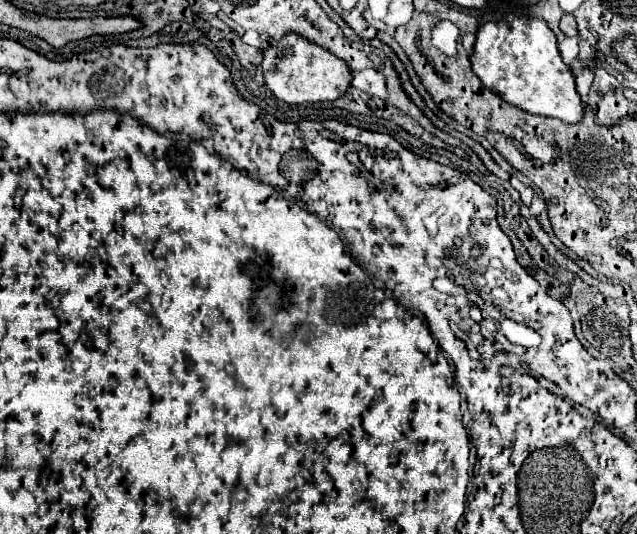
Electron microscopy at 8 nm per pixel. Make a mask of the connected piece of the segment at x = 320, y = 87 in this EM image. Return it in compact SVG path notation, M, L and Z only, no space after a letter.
M295 33L283 37L279 43L265 49L265 59L261 65L263 65L267 87L275 93L275 97L291 105L315 103L315 101L335 101L347 91L351 83L351 71L345 61L337 59L323 47Z

